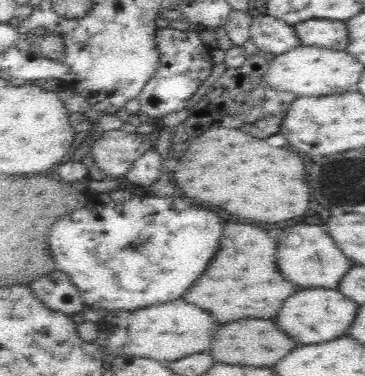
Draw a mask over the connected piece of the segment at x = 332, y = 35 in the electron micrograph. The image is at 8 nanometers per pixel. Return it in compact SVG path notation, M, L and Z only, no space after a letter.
M312 19L292 26L298 43L308 47L343 51L348 45L348 30L342 21Z

